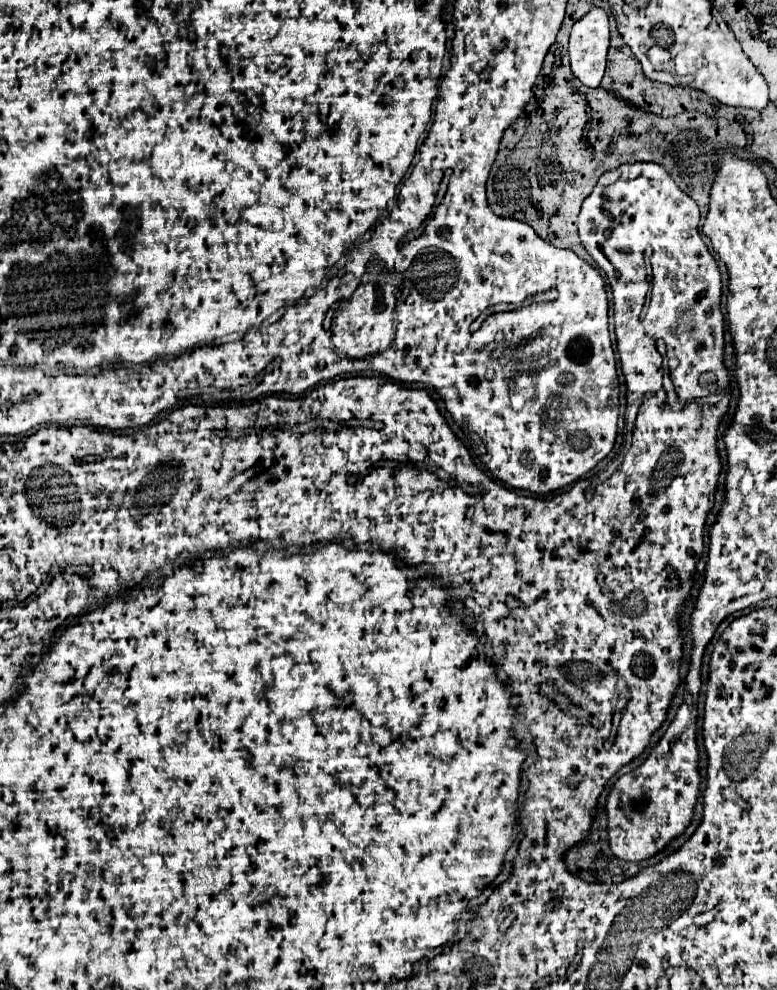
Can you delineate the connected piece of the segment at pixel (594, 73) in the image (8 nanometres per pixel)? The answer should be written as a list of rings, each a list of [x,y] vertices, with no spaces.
[[[591,8],[571,30],[569,56],[573,74],[589,88],[597,88],[605,74],[609,50],[609,20],[601,8]]]

